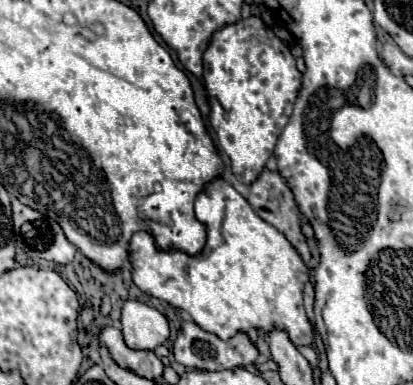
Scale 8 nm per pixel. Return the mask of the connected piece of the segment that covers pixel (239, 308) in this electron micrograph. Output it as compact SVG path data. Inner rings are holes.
M215 180L195 200L195 214L207 226L207 244L197 256L187 256L185 252L163 252L155 246L153 236L147 232L137 232L131 238L131 264L133 264L133 282L147 294L169 302L175 308L181 308L191 314L191 318L211 334L217 334L221 340L229 340L237 332L249 332L251 328L259 330L263 336L269 336L269 328L285 328L289 338L297 346L313 346L313 328L305 316L303 308L303 286L309 280L309 268L293 252L293 246L277 228L265 224L249 202L225 180Z

